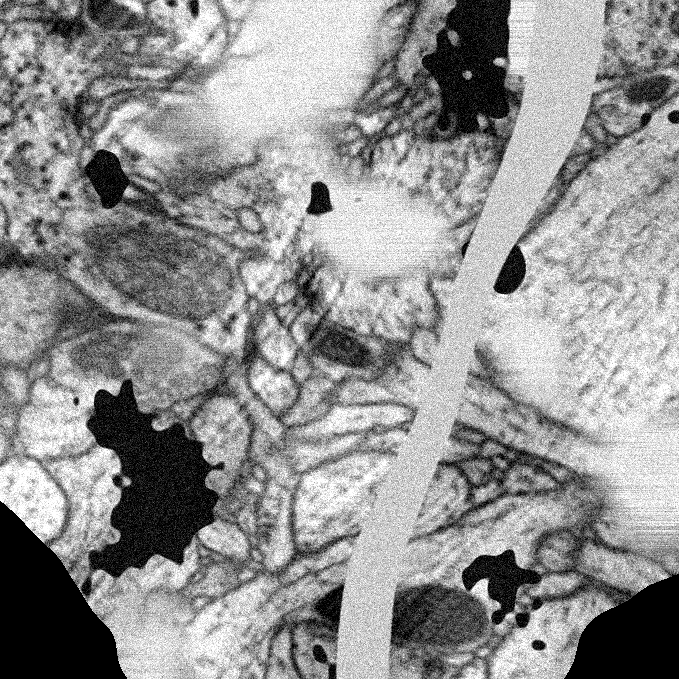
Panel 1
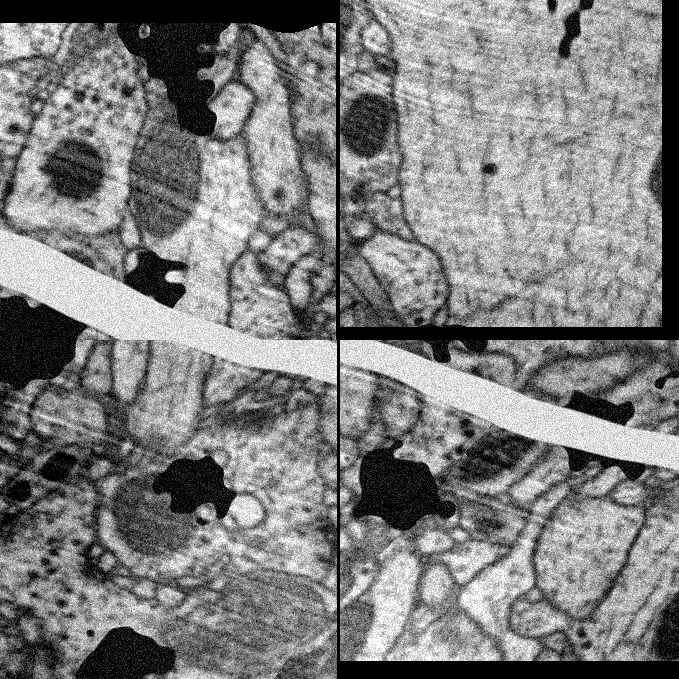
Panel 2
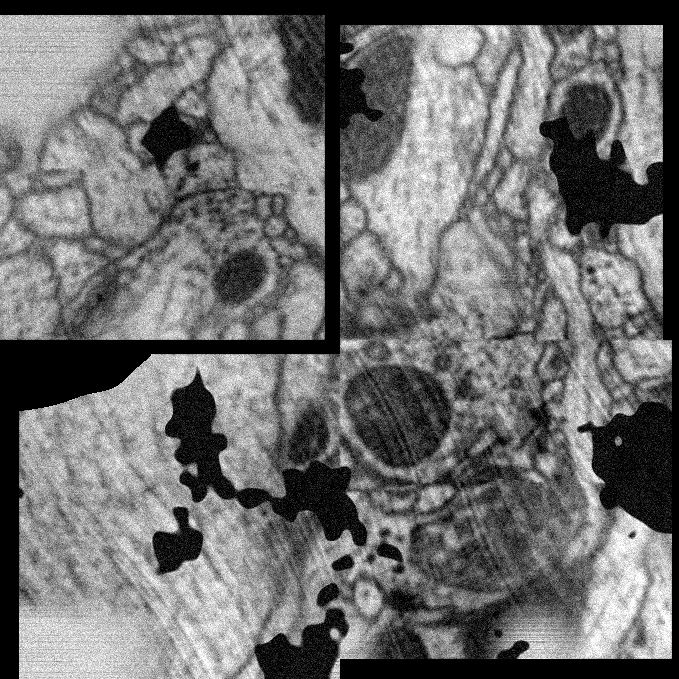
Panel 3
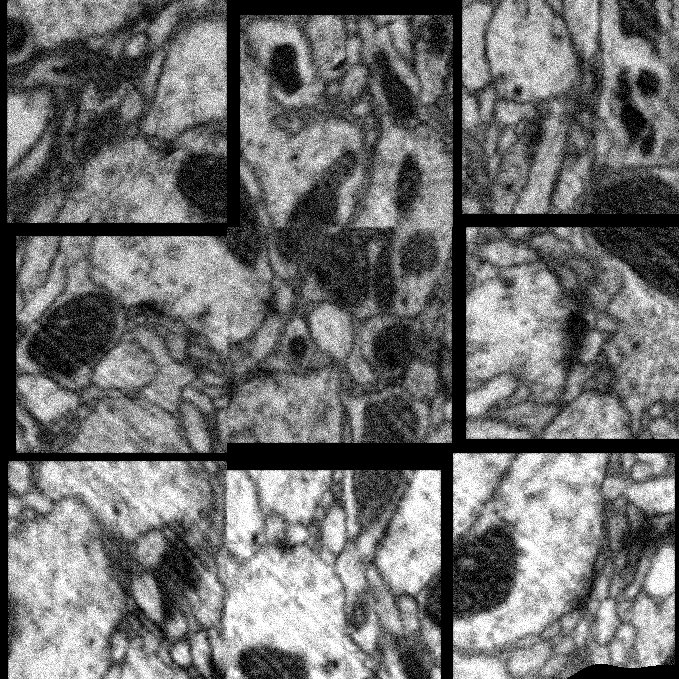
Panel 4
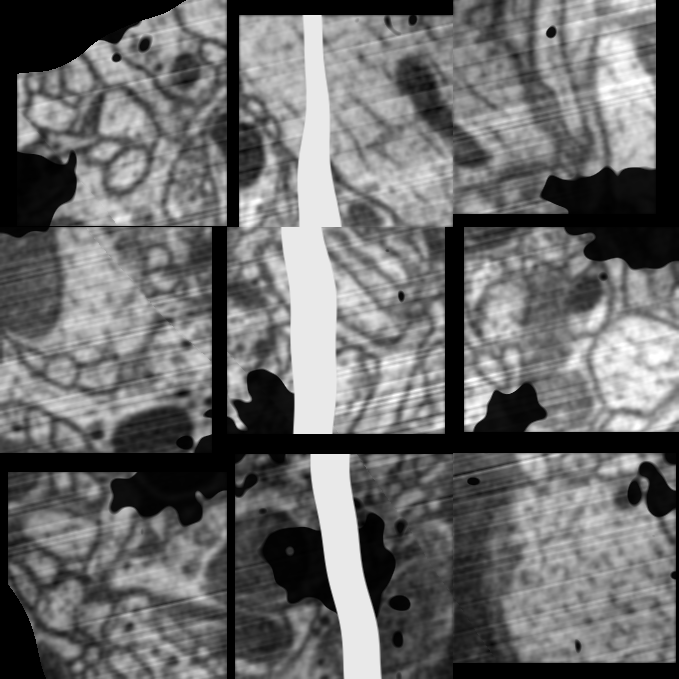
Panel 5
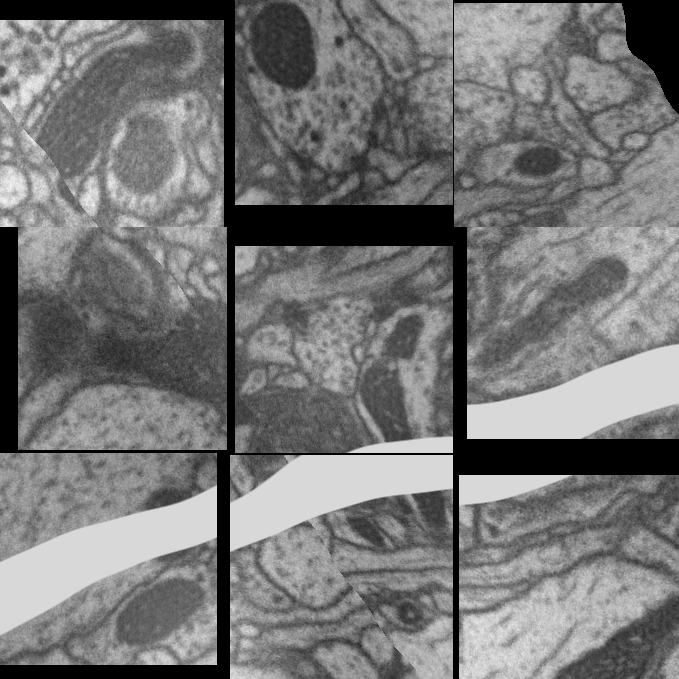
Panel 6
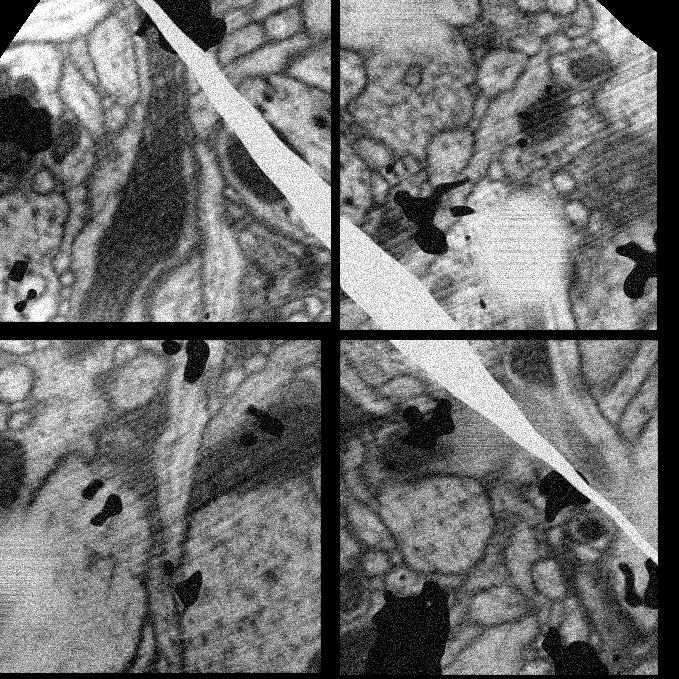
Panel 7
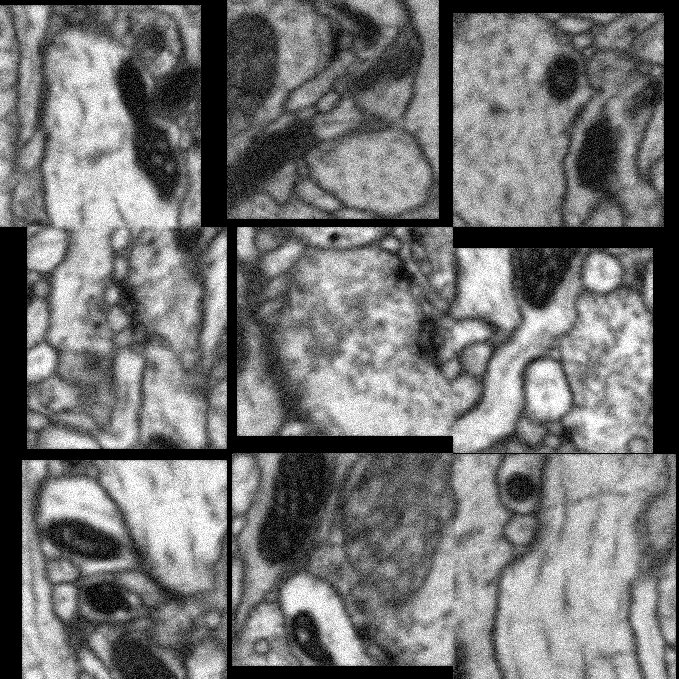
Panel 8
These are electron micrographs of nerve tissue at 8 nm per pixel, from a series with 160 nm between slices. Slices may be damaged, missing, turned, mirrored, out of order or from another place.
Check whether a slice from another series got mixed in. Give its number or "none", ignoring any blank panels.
4

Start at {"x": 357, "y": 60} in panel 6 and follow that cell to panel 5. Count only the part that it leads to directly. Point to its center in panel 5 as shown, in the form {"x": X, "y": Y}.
{"x": 205, "y": 387}

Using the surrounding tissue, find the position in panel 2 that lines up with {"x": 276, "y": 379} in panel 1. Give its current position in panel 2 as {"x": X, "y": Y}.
{"x": 438, "y": 555}

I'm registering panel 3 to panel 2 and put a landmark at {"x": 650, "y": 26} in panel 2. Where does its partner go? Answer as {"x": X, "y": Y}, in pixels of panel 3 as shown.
{"x": 219, "y": 386}

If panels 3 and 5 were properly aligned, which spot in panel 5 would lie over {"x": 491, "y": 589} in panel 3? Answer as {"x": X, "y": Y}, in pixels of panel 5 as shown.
{"x": 435, "y": 661}

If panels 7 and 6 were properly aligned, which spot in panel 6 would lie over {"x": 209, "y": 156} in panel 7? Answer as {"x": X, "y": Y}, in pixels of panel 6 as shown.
{"x": 255, "y": 6}

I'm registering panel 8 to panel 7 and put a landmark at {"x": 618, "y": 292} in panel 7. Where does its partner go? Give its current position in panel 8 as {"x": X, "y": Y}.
{"x": 432, "y": 623}

